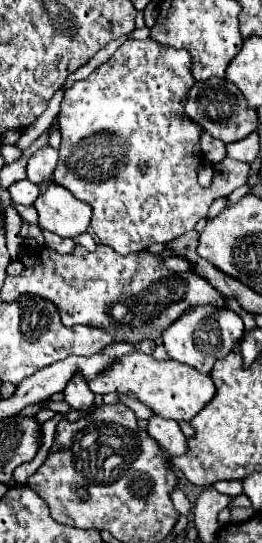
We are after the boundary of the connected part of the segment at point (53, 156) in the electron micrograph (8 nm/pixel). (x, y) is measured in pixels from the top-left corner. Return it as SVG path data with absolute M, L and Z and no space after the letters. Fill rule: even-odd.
M44 146L36 150L28 158L28 180L40 184L42 180L52 180L52 172L58 160L58 150L52 146Z

